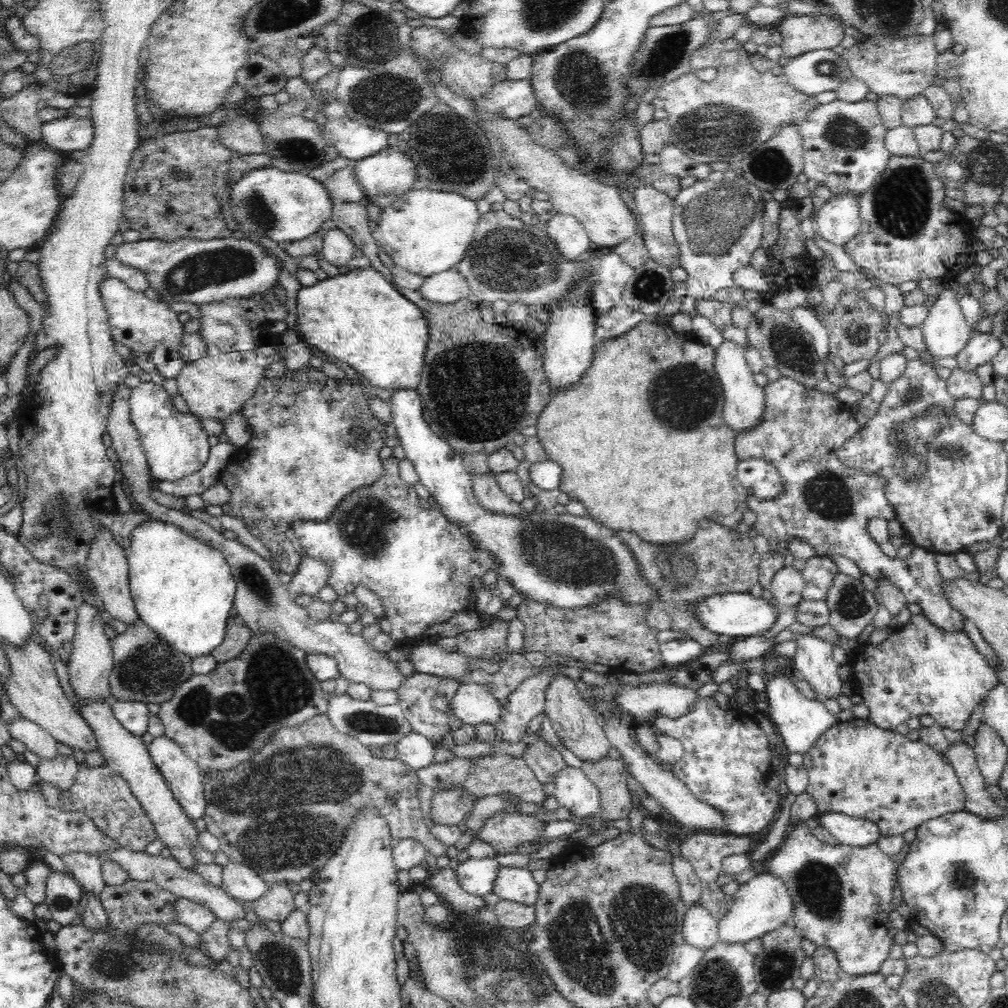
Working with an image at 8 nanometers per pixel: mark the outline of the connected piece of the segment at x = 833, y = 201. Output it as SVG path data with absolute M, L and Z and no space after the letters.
M832 195L818 210L815 228L824 240L838 246L848 244L861 228L859 196Z

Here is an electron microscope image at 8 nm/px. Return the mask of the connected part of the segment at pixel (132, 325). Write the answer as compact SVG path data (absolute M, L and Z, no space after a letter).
M107 275L100 282L100 294L107 315L110 332L114 334L114 342L126 344L136 354L152 352L154 370L164 378L176 378L180 370L186 366L186 362L180 357L179 346L183 335L183 323L178 319L178 313L172 311L162 301L154 301L147 298L144 293L136 292L126 286L124 282Z

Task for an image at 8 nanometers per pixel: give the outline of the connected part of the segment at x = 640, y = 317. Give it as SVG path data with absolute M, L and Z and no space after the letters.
M624 302L617 304L596 319L594 344L619 337L632 330L639 322L648 319L646 314L632 310Z

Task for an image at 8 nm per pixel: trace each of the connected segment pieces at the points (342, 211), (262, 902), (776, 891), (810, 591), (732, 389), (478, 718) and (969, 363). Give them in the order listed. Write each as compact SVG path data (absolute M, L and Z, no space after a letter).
M332 200L333 214L332 221L335 221L337 228L349 235L358 253L365 255L370 260L370 268L376 269L383 274L396 290L400 290L394 283L394 277L388 266L382 263L378 257L380 247L376 241L370 239L369 218L367 210L369 205L363 202L347 202Z
M284 882L270 883L270 890L262 898L254 900L252 904L252 910L260 918L266 921L276 920L281 923L288 918L288 914L294 909L296 909L294 894Z
M763 868L739 887L740 890L734 894L736 898L730 906L730 912L724 910L724 916L718 920L717 942L744 944L780 928L782 924L792 923L792 897L780 877Z
M828 556L808 558L806 568L801 571L805 581L802 600L825 601L838 571L838 566Z
M724 339L715 350L716 374L720 379L724 393L723 417L726 426L739 435L744 431L751 431L762 419L765 407L765 392L754 381L754 373L750 371L746 362L745 347Z
M461 683L451 703L451 713L463 724L494 724L500 716L499 701L481 684Z
M974 330L966 346L955 356L958 369L966 372L975 371L979 366L992 361L1002 347L1001 340L991 332Z

